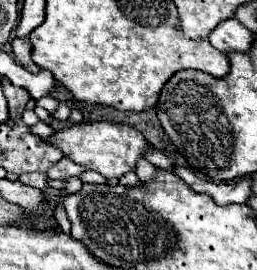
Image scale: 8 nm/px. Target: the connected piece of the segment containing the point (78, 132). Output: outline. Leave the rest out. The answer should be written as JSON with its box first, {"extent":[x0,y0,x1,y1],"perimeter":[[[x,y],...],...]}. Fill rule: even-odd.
{"extent":[50,122,150,178],"perimeter":[[[90,122],[90,124],[76,124],[68,126],[64,130],[58,130],[52,138],[50,144],[58,146],[64,156],[70,160],[100,172],[106,178],[122,178],[126,172],[136,172],[136,164],[140,158],[146,156],[150,150],[150,144],[146,142],[144,134],[138,132],[132,126],[124,124],[110,124],[110,122]]]}

